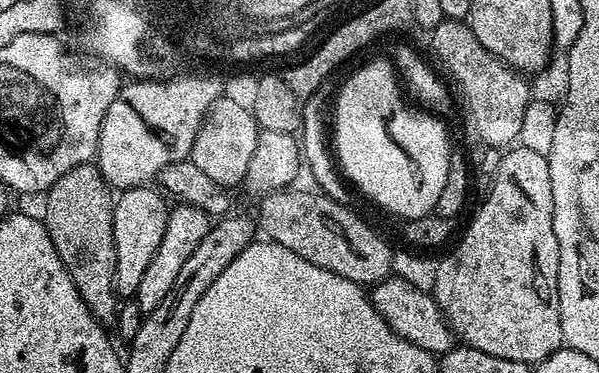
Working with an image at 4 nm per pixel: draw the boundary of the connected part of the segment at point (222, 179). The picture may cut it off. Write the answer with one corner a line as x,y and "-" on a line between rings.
225,96
219,98
208,109
208,115
204,117
204,123
198,128
198,136
192,145
190,161
198,164
198,169
214,184
225,188
240,186
246,176
246,168
250,168
250,159
254,156
254,144
258,144
258,136
261,129
256,124
256,117
251,109
230,100

